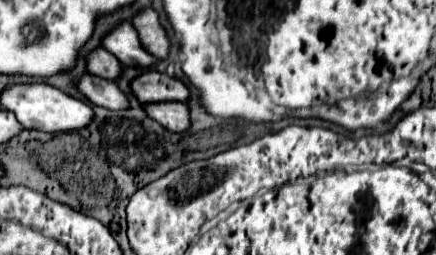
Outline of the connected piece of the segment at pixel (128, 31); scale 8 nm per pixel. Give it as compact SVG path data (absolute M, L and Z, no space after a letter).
M120 21L114 31L106 33L102 39L102 47L110 51L122 65L132 65L132 67L148 67L150 63L156 63L156 59L142 51L144 47L140 45L136 29L128 21Z

